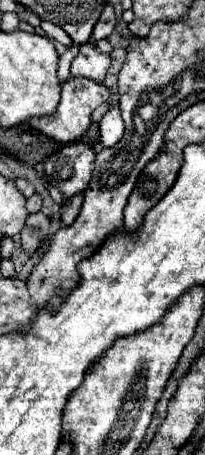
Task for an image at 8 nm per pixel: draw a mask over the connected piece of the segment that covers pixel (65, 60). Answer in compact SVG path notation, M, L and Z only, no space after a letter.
M71 46L65 54L59 56L59 82L61 82L61 84L71 76L71 74L69 74L69 66L71 66L71 62L73 62L73 58L77 56L77 52L79 52L79 46Z

